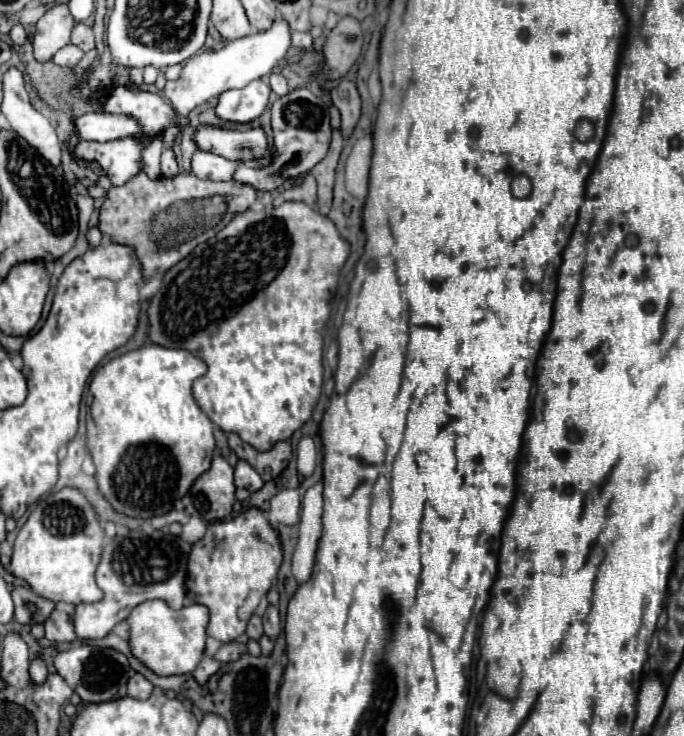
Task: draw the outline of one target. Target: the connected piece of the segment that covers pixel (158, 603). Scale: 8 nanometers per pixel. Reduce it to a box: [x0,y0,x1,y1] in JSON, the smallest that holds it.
[127,599,209,675]

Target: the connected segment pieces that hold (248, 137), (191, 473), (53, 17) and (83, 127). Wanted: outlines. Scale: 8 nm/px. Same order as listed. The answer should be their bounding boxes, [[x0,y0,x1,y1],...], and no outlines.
[[195,125,271,159],[87,343,215,519],[31,3,75,61],[75,113,139,141]]

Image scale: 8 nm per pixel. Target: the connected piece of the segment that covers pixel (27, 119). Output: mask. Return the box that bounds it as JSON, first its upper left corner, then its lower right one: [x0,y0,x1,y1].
[1,69,61,167]

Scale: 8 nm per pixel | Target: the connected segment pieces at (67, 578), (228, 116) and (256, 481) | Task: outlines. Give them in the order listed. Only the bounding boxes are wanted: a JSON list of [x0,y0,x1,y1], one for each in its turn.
[[5,489,105,603],[215,79,271,123],[235,459,263,493]]

